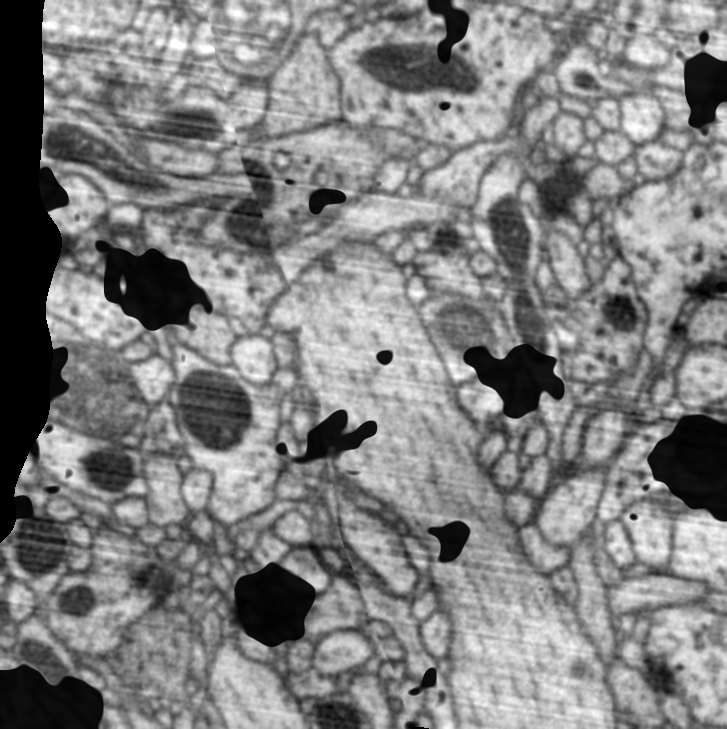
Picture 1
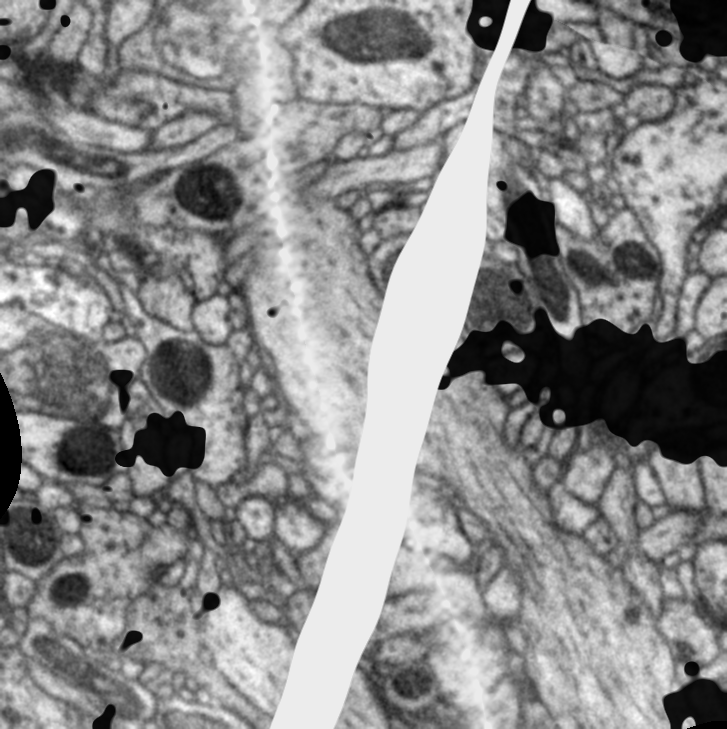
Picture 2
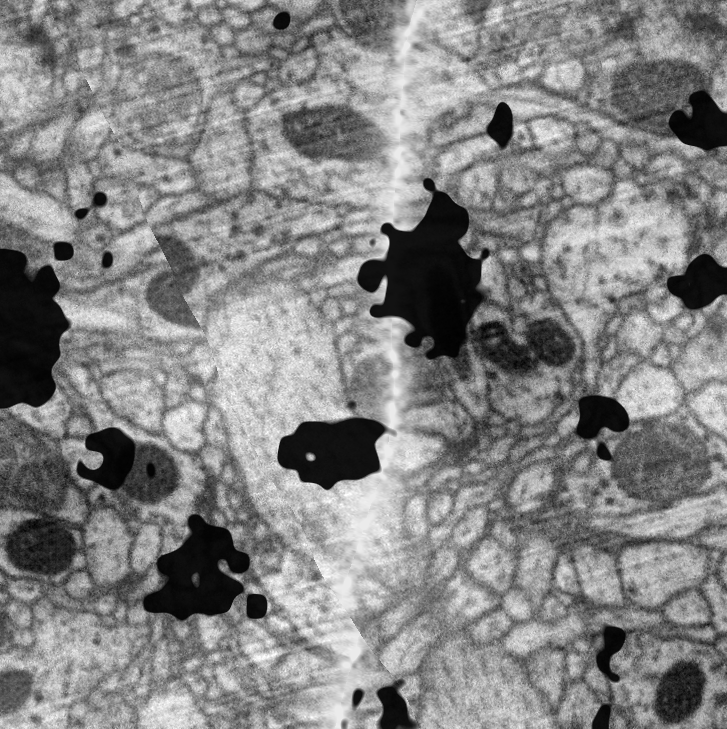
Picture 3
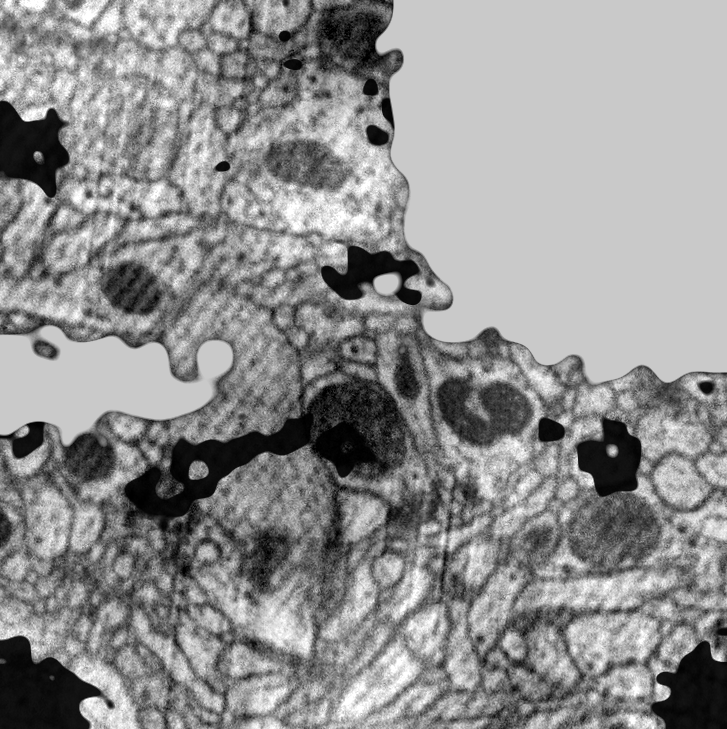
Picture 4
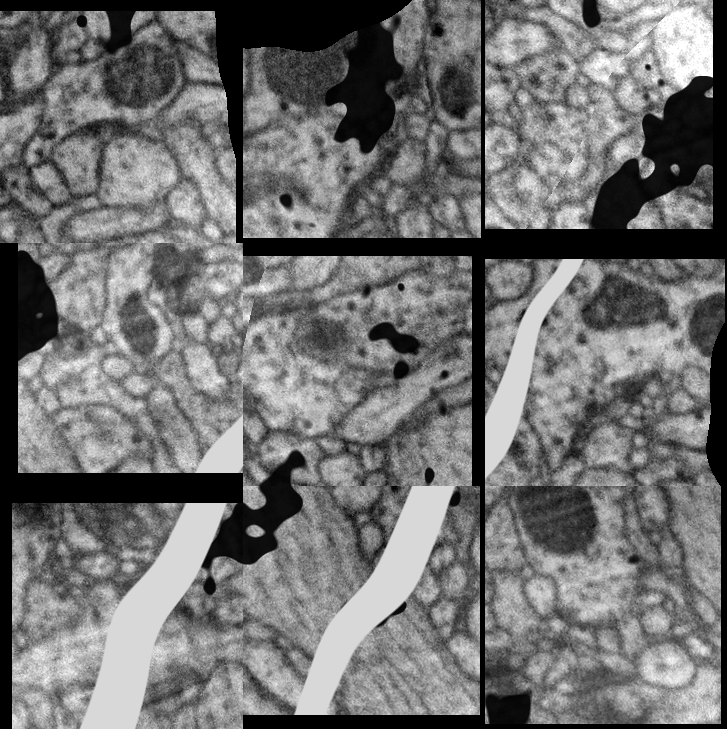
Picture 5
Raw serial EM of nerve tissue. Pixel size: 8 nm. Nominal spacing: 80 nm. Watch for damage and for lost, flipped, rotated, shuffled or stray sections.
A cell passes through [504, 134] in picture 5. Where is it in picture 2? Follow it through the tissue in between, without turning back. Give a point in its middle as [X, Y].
[126, 15]

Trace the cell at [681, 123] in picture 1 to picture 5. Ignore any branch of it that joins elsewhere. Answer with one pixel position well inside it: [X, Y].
[39, 703]

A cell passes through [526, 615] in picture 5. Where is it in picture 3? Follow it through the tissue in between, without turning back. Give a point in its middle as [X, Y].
[106, 541]

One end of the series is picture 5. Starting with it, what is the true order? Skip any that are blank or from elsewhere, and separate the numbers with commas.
5, 1, 2, 3, 4

